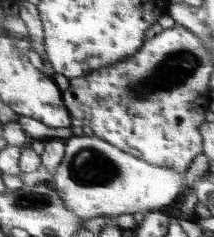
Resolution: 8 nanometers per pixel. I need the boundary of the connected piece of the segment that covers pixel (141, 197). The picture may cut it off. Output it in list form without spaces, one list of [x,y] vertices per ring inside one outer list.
[[[73,136],[66,143],[67,153],[64,163],[58,168],[58,174],[53,181],[63,196],[64,202],[81,217],[91,219],[98,218],[98,216],[110,216],[116,218],[120,214],[136,214],[136,212],[144,213],[160,209],[162,206],[172,204],[178,198],[178,194],[186,189],[184,176],[187,172],[182,173],[174,168],[152,165],[146,160],[124,152],[100,136]]]

